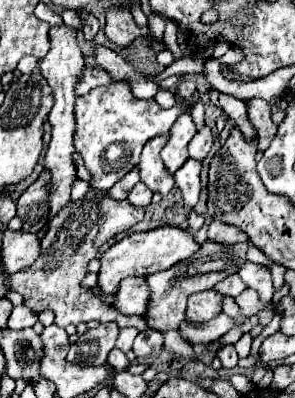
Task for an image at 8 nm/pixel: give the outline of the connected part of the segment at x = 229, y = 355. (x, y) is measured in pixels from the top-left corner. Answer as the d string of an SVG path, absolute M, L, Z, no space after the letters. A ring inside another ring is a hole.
M223 346L217 350L217 356L221 358L221 364L223 368L233 368L237 366L237 352L235 352L235 346Z

